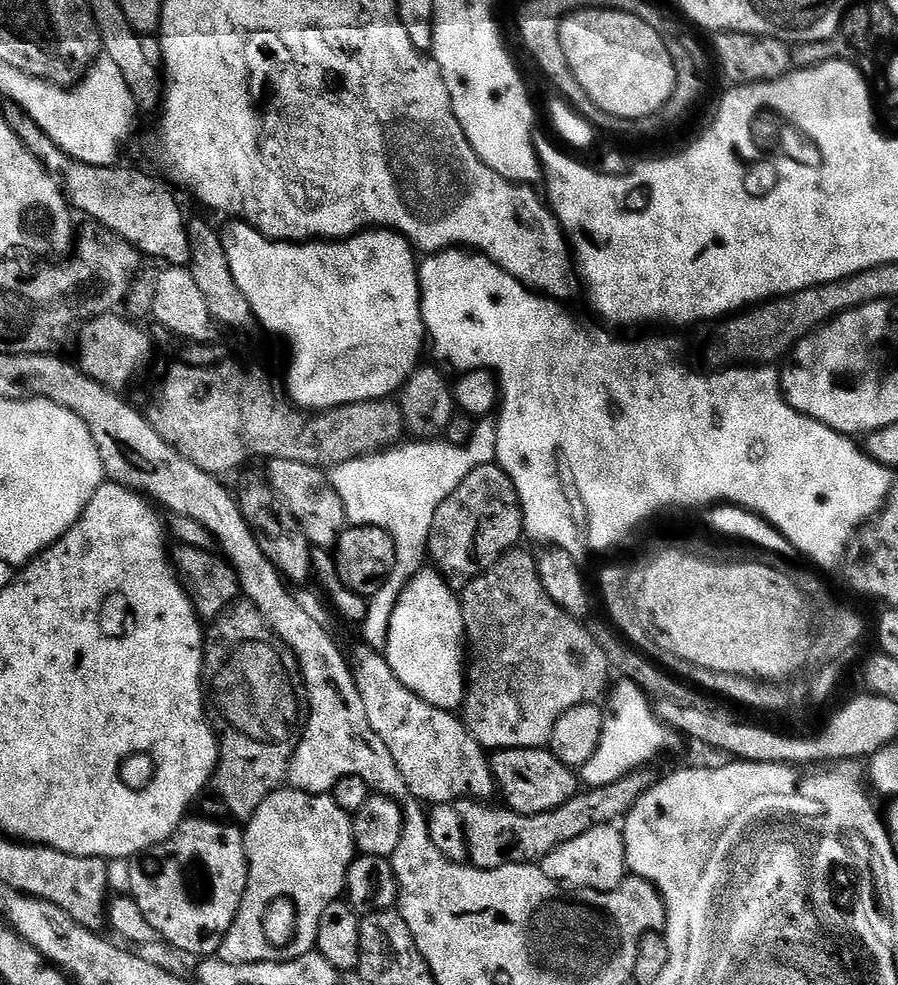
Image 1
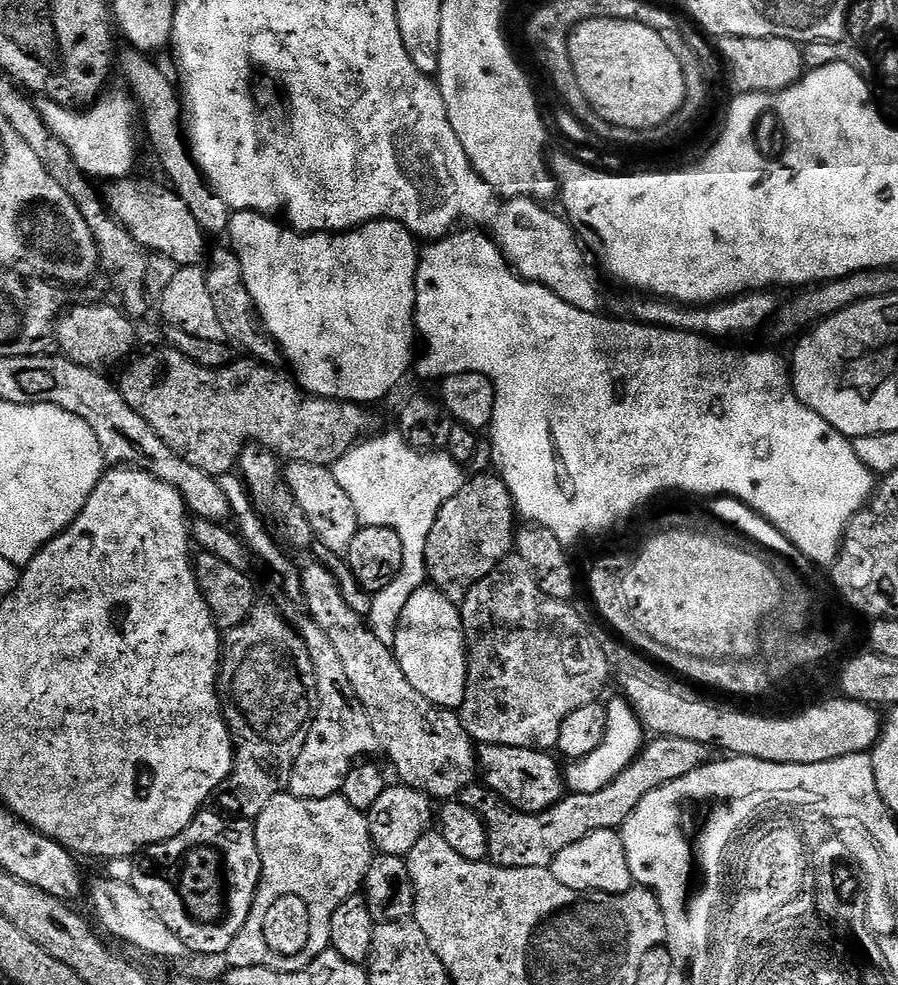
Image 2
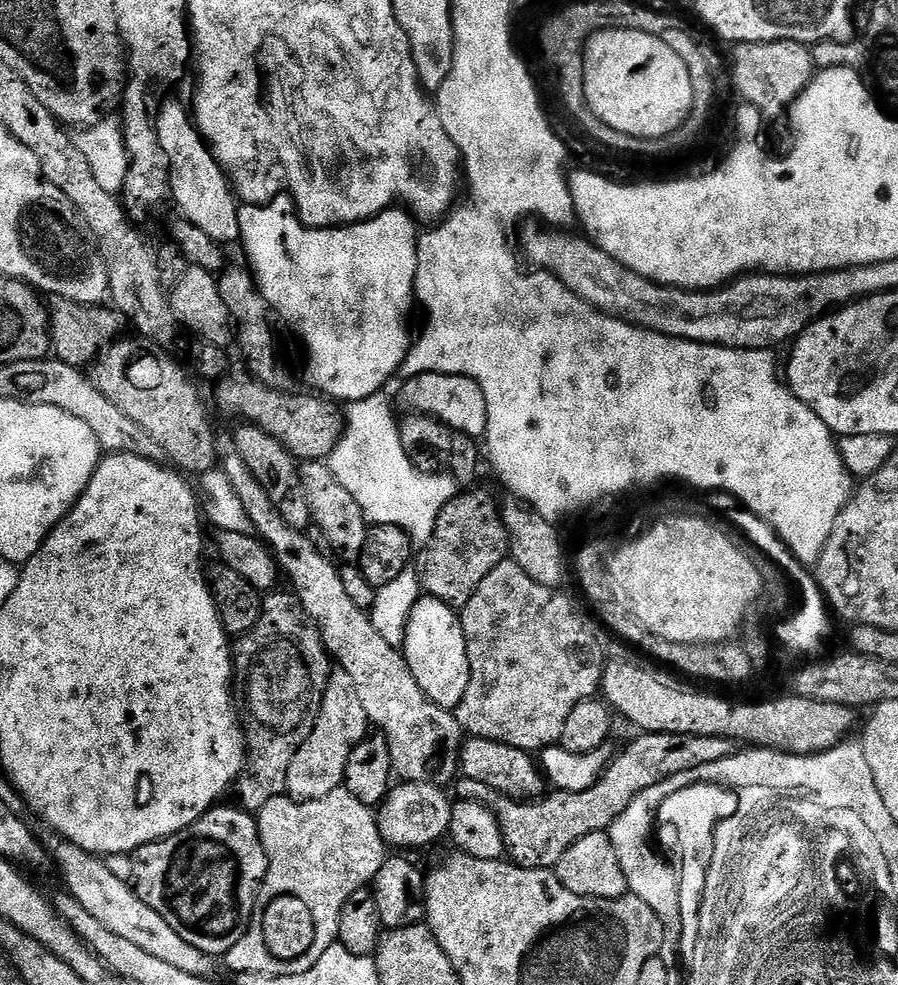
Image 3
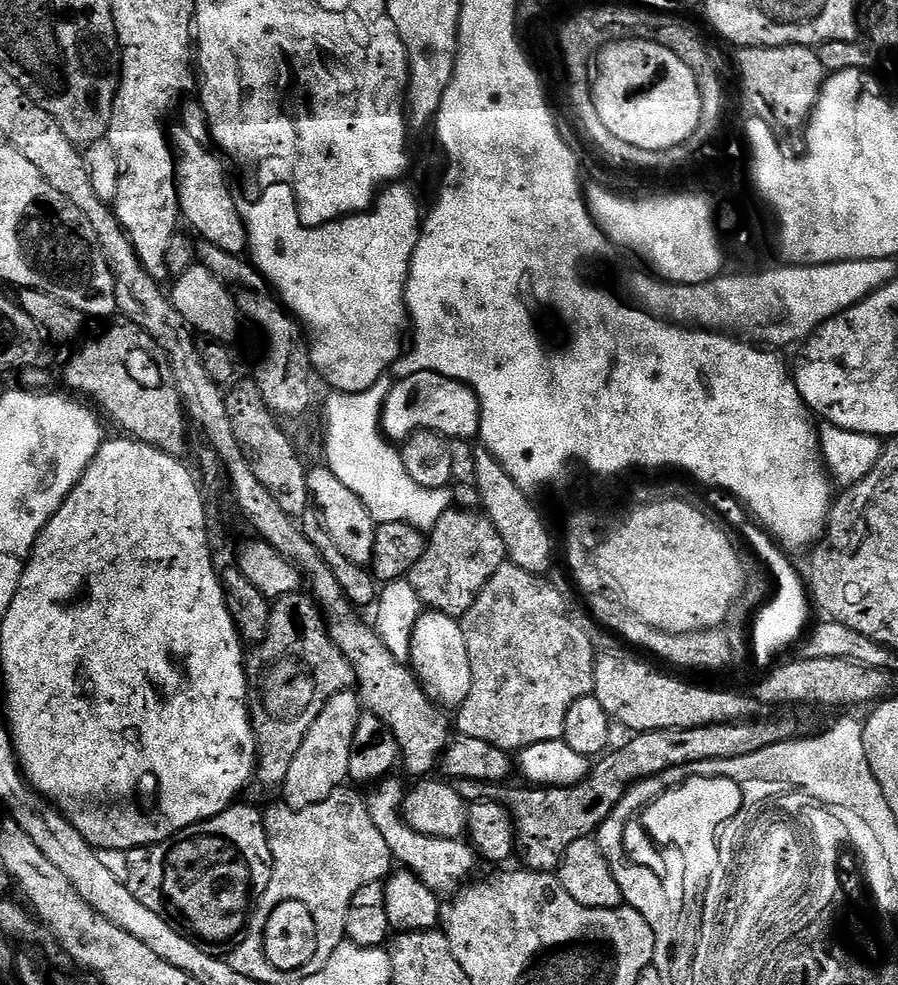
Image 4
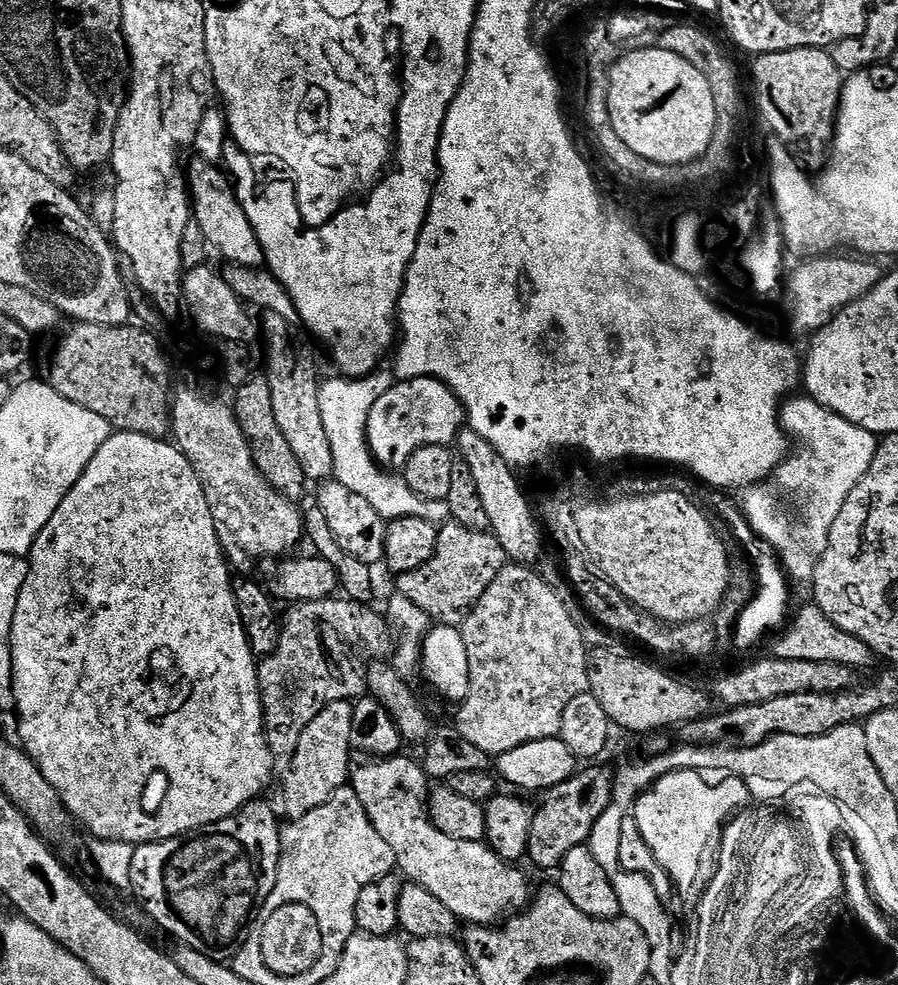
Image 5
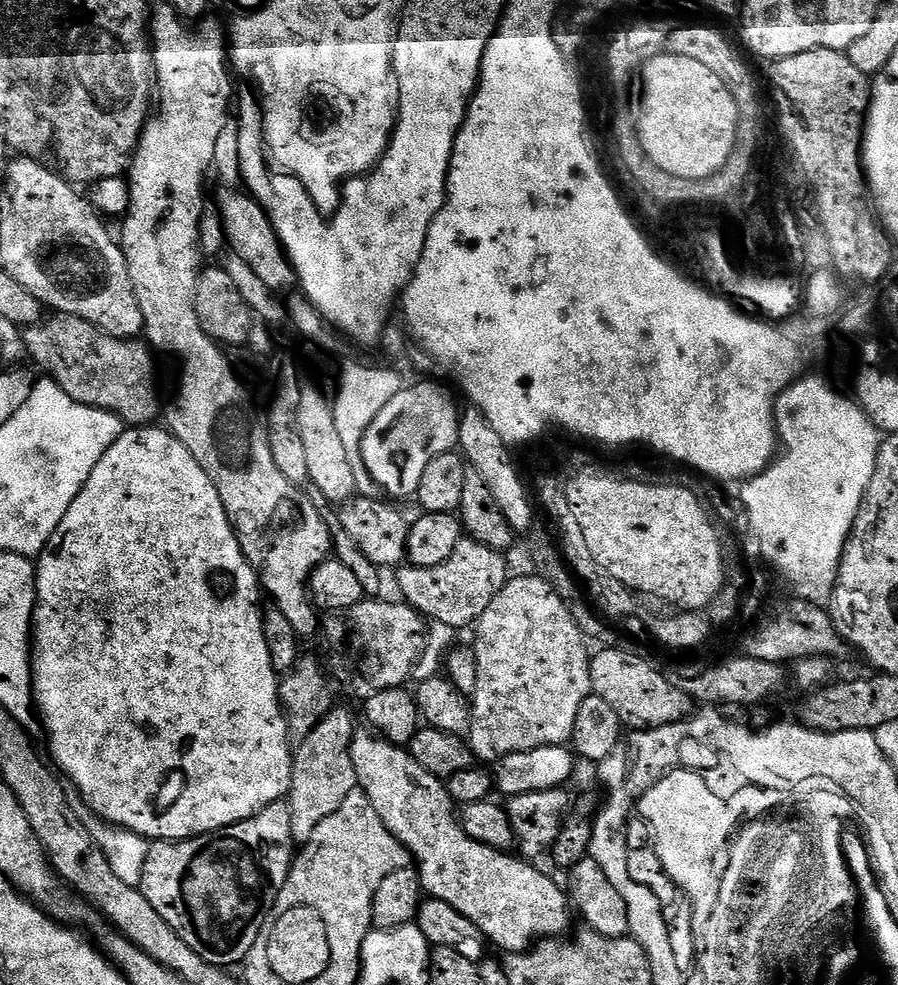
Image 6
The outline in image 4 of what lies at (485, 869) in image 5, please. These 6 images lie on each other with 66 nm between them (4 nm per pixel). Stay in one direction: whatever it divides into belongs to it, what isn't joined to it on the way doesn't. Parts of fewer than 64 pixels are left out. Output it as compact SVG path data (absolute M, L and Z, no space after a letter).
M385 778L371 789L372 793L367 793L366 803L368 813L378 826L382 838L386 838L386 846L390 846L393 861L401 869L413 872L426 887L432 889L437 894L451 893L459 889L461 885L469 879L468 875L475 870L478 865L478 857L471 845L463 839L443 840L442 838L430 838L426 834L418 834L404 821L403 807L406 795L406 784L397 778Z

